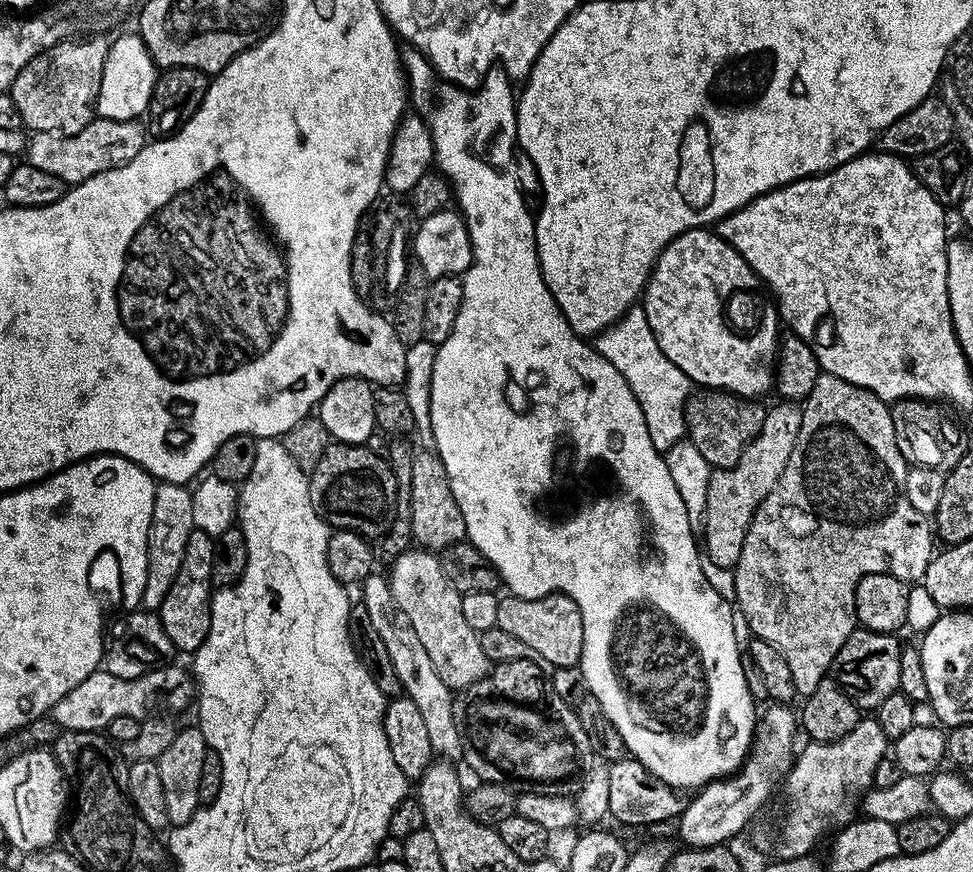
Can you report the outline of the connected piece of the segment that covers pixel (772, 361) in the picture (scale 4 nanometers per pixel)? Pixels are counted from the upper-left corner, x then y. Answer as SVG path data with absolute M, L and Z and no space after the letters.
M692 228L674 237L660 251L642 293L642 307L662 354L686 374L693 385L704 390L732 392L736 396L764 398L774 388L778 345L782 340L778 309L771 299L760 304L762 285L754 270L725 240L708 228Z

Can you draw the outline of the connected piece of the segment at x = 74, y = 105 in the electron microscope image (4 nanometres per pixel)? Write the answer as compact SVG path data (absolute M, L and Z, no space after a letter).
M102 38L81 43L68 41L62 40L30 60L10 89L23 127L30 128L33 133L55 132L57 135L73 136L95 119L109 41Z

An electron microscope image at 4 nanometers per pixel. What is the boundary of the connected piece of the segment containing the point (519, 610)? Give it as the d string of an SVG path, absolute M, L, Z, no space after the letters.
M511 594L501 595L496 627L526 642L526 646L535 650L545 665L552 664L553 669L577 666L582 658L582 614L569 596L553 594L531 600Z

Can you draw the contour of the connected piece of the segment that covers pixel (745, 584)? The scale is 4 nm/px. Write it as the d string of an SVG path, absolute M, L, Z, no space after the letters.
M822 374L818 378L818 382L814 382L814 390L810 390L807 400L803 401L800 413L802 414L802 426L798 430L798 442L794 442L794 454L790 454L790 462L786 462L786 470L782 470L782 478L778 478L774 490L770 490L770 494L766 494L766 498L758 506L758 510L750 522L748 533L746 534L746 542L742 542L742 558L738 558L733 578L734 590L736 591L734 604L738 609L739 615L740 612L744 615L744 620L748 623L749 630L752 631L751 635L757 640L770 642L770 646L774 646L774 650L778 650L778 654L782 654L782 658L786 658L786 663L790 666L790 674L794 674L794 686L796 687L797 693L799 693L801 697L805 697L814 694L814 690L818 690L818 686L829 675L838 650L842 650L842 642L846 642L846 638L850 638L850 634L858 626L856 618L856 587L858 586L858 582L863 576L874 574L872 568L886 568L890 575L894 572L900 572L900 580L905 582L913 582L912 580L917 580L917 582L923 581L926 577L926 566L931 562L934 555L934 547L932 548L932 540L934 542L934 524L929 517L918 514L918 510L914 510L914 506L910 506L910 498L906 498L906 474L908 473L910 465L902 458L902 450L898 450L898 442L894 438L892 414L889 405L885 403L885 401L879 400L874 393L867 392L864 388L854 386L842 378Z

